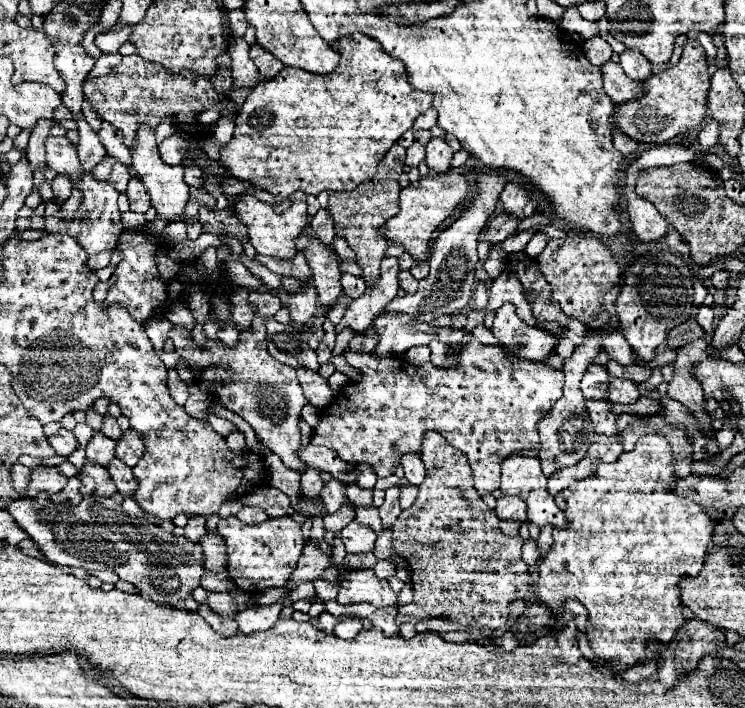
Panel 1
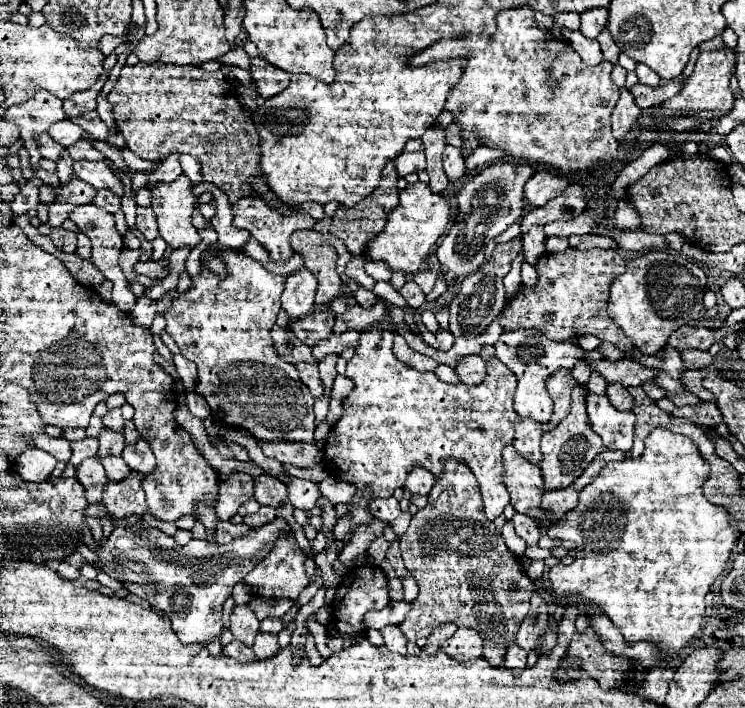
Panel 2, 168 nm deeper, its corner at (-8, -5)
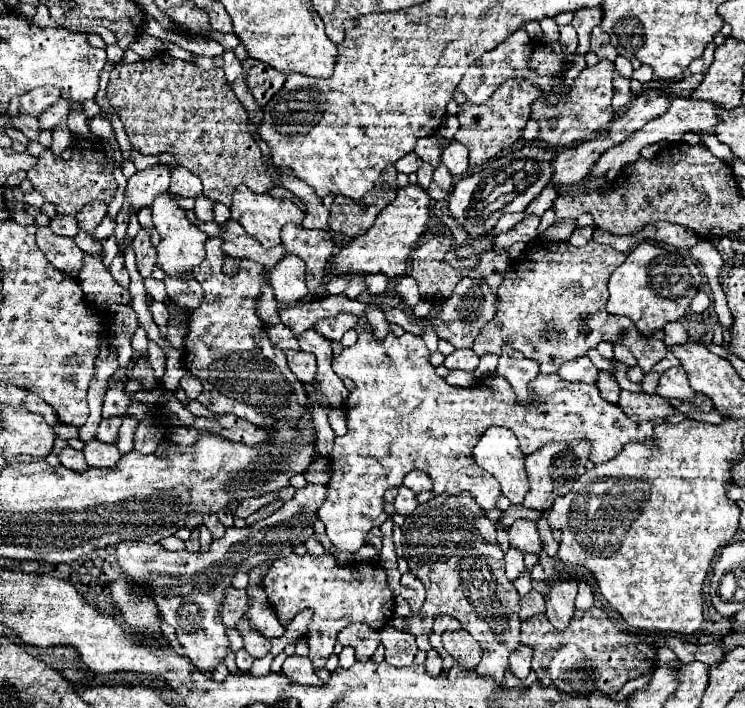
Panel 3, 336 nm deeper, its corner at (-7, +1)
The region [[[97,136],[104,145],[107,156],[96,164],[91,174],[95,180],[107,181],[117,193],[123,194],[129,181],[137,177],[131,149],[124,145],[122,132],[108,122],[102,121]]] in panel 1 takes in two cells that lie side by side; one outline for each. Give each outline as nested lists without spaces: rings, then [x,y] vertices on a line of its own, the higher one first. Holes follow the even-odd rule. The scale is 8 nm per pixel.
[[[102,121],[97,136],[104,145],[107,156],[113,156],[116,160],[119,160],[121,164],[127,165],[130,178],[136,178],[137,174],[132,164],[131,149],[128,149],[128,147],[124,145],[122,132],[114,128],[112,124]]]
[[[106,156],[96,164],[92,169],[92,176],[98,181],[107,181],[116,189],[116,192],[123,194],[126,192],[129,181],[131,180],[128,174],[128,166],[121,164],[113,156]]]

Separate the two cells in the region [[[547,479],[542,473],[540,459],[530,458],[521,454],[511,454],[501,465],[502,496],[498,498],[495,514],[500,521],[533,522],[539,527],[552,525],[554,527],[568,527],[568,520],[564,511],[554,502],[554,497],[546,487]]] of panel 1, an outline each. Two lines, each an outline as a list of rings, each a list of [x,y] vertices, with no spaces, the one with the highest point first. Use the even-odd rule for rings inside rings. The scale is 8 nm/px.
[[[511,454],[505,458],[501,465],[501,485],[502,495],[516,496],[524,500],[527,504],[528,522],[533,522],[539,527],[552,525],[554,527],[568,527],[568,520],[564,511],[560,510],[554,502],[554,497],[548,492],[546,487],[547,479],[542,473],[540,459],[530,458],[521,454]]]
[[[502,495],[498,498],[495,514],[500,521],[516,521],[523,523],[528,520],[527,504],[524,500],[516,496]]]

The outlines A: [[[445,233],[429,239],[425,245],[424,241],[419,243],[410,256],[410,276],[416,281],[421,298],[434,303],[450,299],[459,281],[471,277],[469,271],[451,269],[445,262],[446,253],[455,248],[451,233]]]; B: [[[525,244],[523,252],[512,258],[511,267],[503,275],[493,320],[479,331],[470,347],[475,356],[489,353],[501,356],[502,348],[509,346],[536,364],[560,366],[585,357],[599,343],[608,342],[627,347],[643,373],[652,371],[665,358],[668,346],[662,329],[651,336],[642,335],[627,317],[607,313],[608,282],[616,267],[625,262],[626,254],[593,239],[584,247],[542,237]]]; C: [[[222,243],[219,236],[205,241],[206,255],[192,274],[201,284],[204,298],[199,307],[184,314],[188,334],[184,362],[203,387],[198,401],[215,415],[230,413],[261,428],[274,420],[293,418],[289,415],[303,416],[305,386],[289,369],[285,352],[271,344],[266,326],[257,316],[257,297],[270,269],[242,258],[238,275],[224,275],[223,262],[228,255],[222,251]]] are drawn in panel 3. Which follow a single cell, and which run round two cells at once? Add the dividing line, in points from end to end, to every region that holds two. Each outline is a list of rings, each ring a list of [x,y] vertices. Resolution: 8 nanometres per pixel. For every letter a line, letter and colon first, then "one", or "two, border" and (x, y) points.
A: one
B: one
C: one

